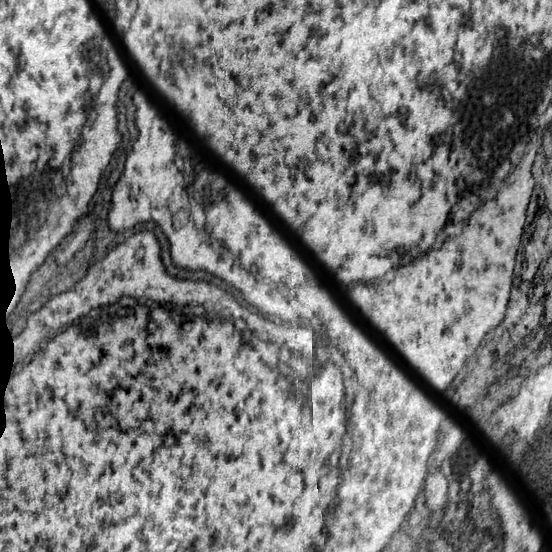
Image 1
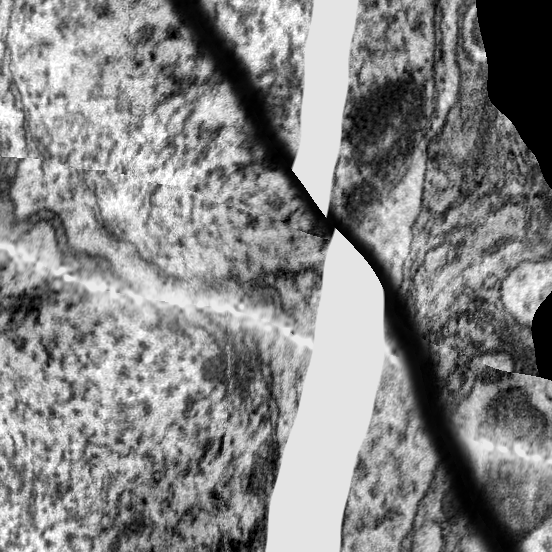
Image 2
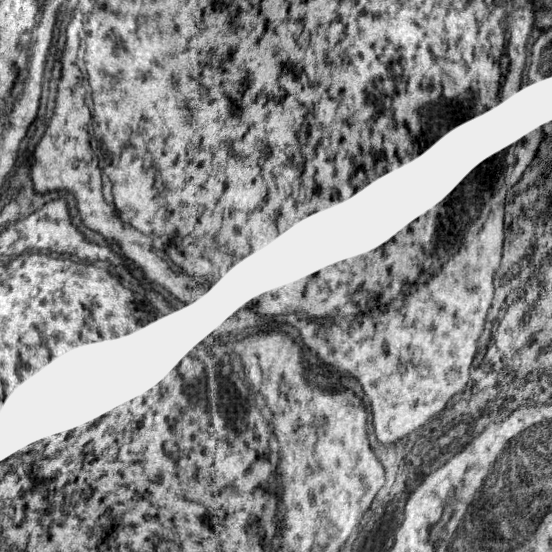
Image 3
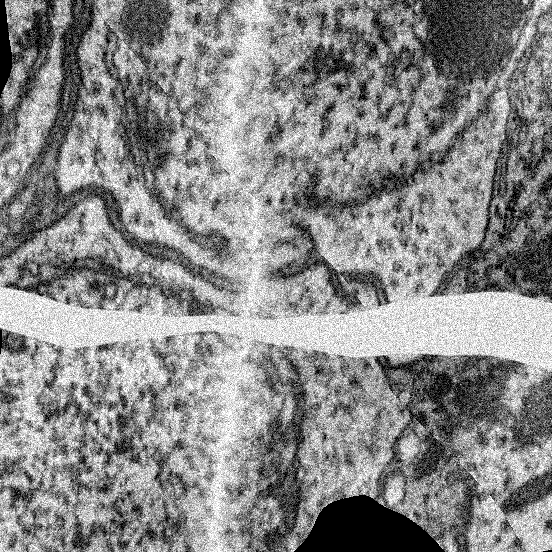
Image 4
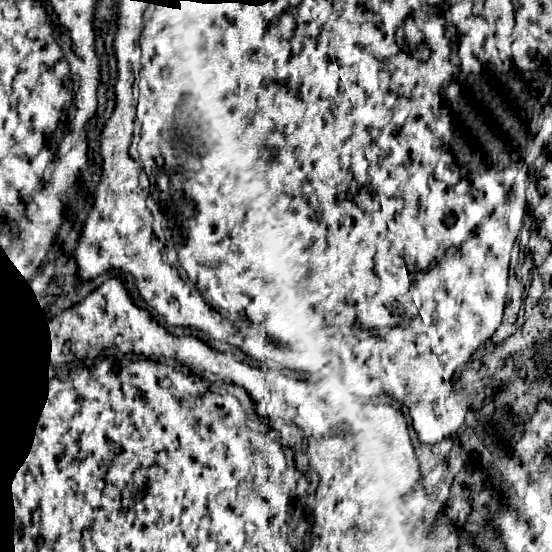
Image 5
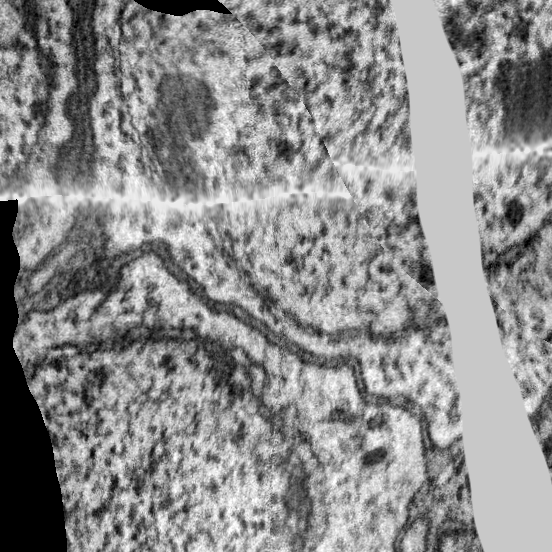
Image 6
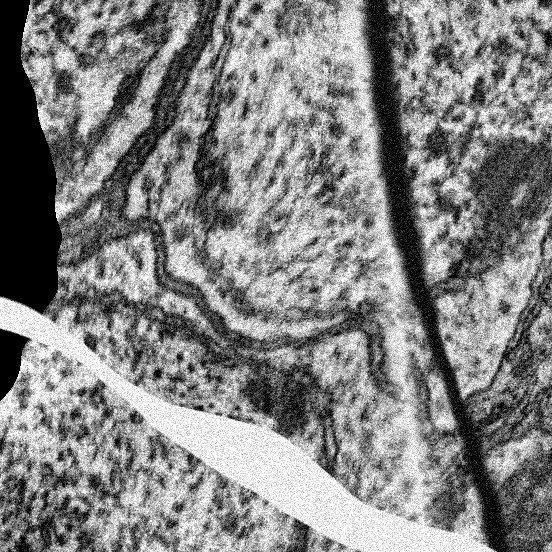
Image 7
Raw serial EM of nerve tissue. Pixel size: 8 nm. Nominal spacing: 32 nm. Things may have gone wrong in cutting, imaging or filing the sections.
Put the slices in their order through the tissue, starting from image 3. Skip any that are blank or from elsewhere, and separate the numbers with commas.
3, 2, 7, 1, 4, 5, 6

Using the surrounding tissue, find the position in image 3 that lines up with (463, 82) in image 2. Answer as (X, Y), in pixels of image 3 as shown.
(549, 138)

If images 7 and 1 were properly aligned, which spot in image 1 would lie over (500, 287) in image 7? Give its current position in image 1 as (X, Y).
(492, 223)

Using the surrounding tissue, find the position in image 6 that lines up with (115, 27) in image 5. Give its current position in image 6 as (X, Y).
(96, 10)

